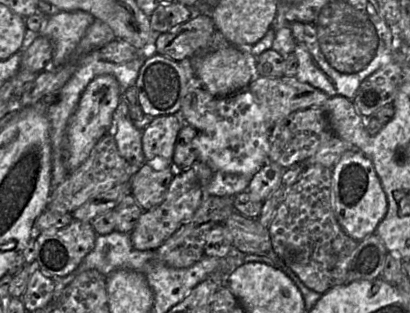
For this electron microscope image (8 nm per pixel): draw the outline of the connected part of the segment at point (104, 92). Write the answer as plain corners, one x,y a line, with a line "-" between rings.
110,74
99,75
87,85
67,127
68,172
78,168
89,157
97,142
113,128
113,114
122,98
123,90
117,79

